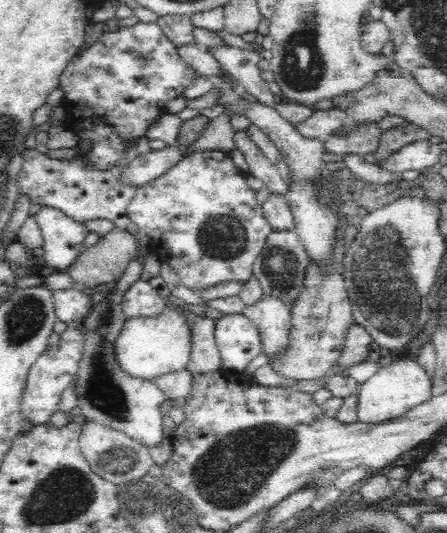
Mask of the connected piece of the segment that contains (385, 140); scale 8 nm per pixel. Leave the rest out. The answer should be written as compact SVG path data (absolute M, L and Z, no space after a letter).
M409 123L403 126L381 130L378 148L374 151L377 160L385 161L393 151L419 140L428 140L430 133L420 129L417 125Z

